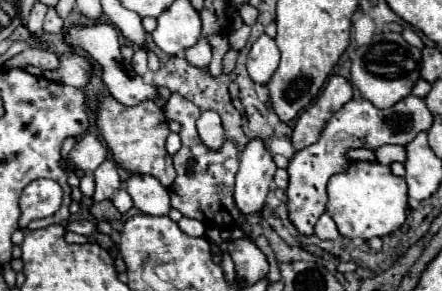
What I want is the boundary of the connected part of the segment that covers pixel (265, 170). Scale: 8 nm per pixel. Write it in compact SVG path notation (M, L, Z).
M261 137L251 139L241 153L241 165L235 177L237 205L253 205L253 213L255 209L261 209L275 171L277 165L265 147L265 141Z

